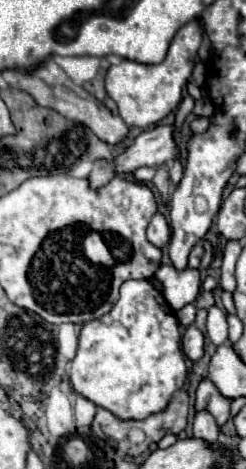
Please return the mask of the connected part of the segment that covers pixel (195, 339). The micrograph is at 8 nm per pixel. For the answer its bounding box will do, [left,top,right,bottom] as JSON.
[183,325,203,361]

